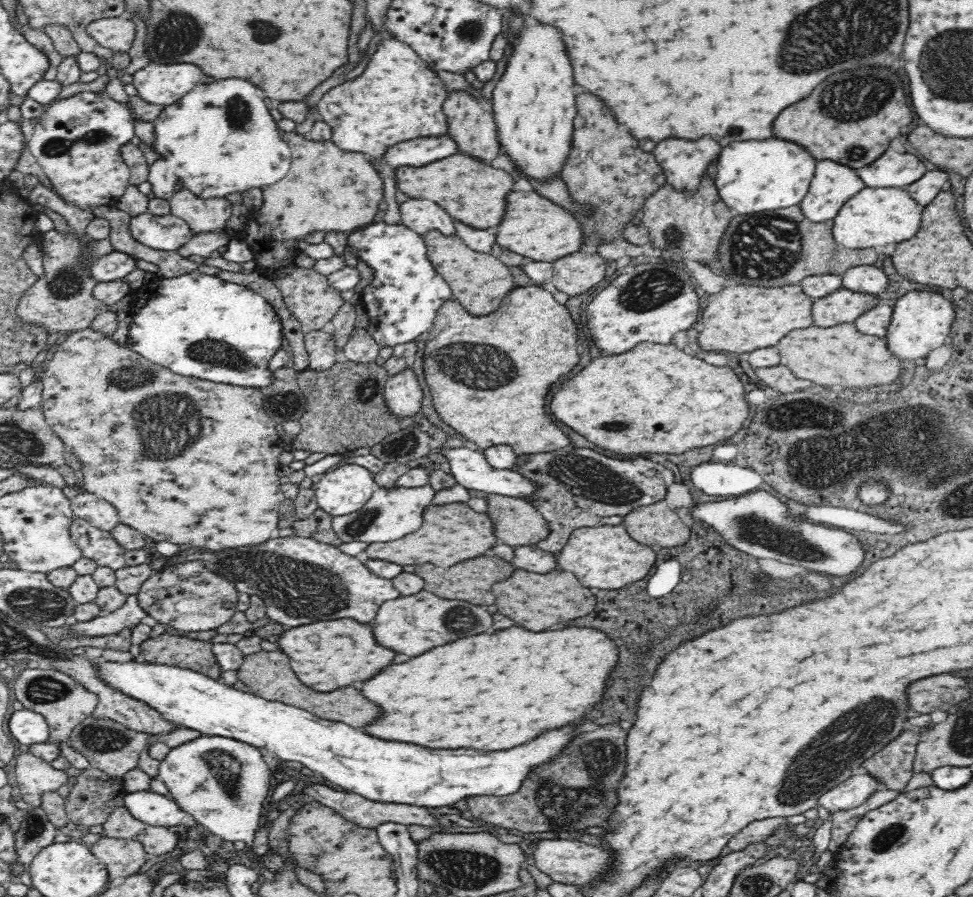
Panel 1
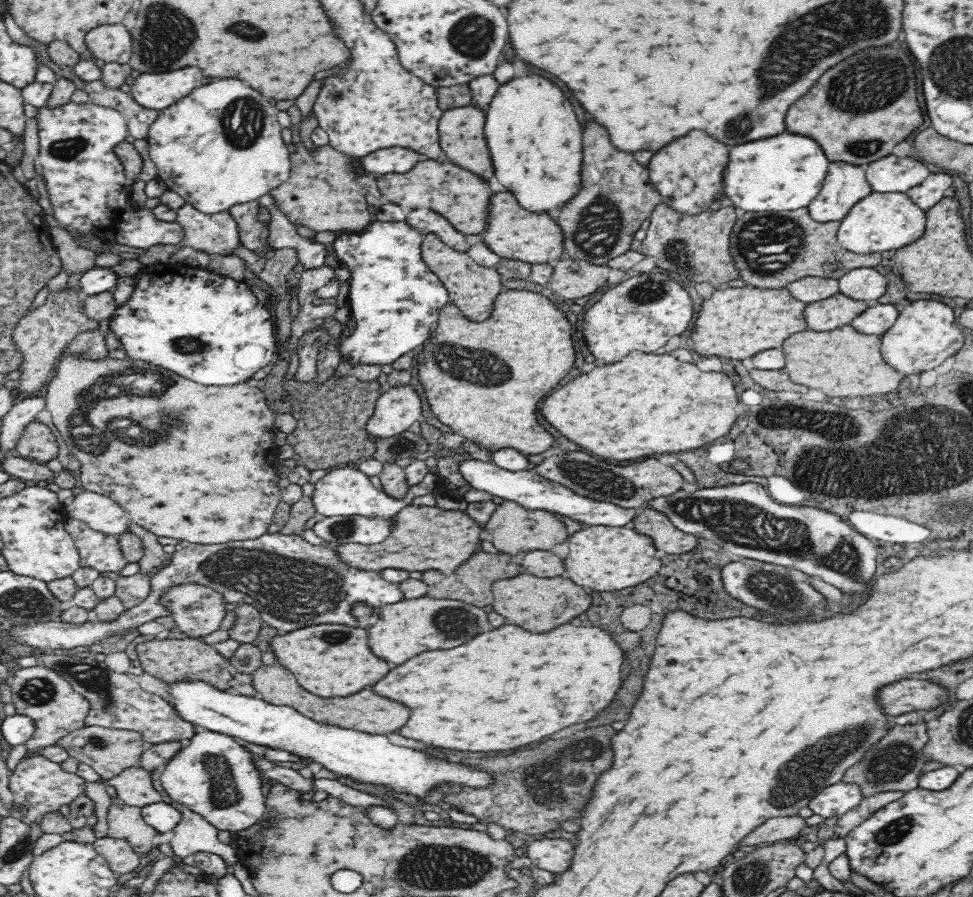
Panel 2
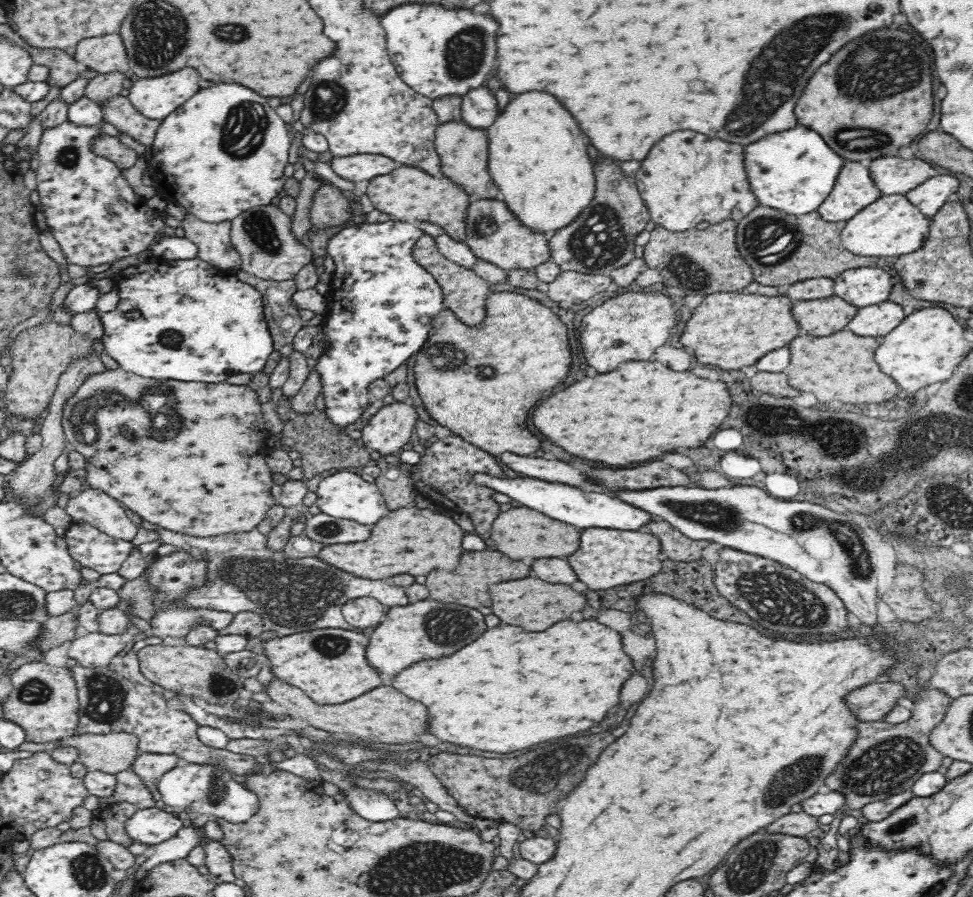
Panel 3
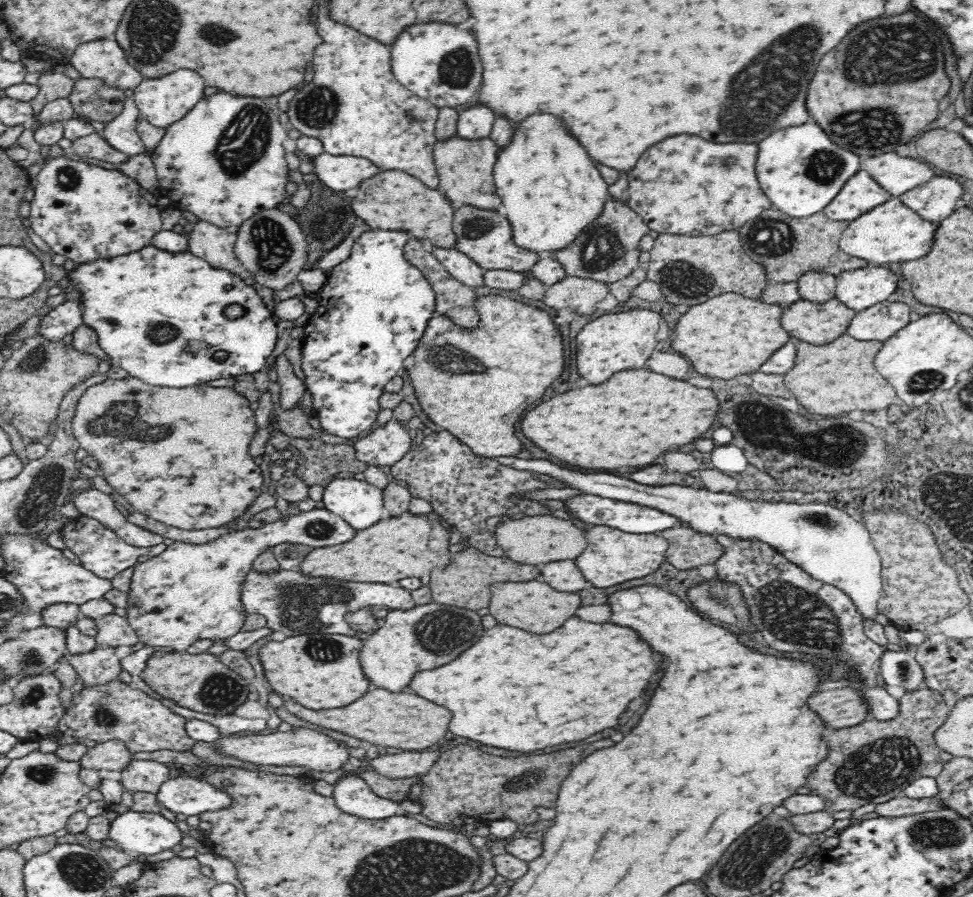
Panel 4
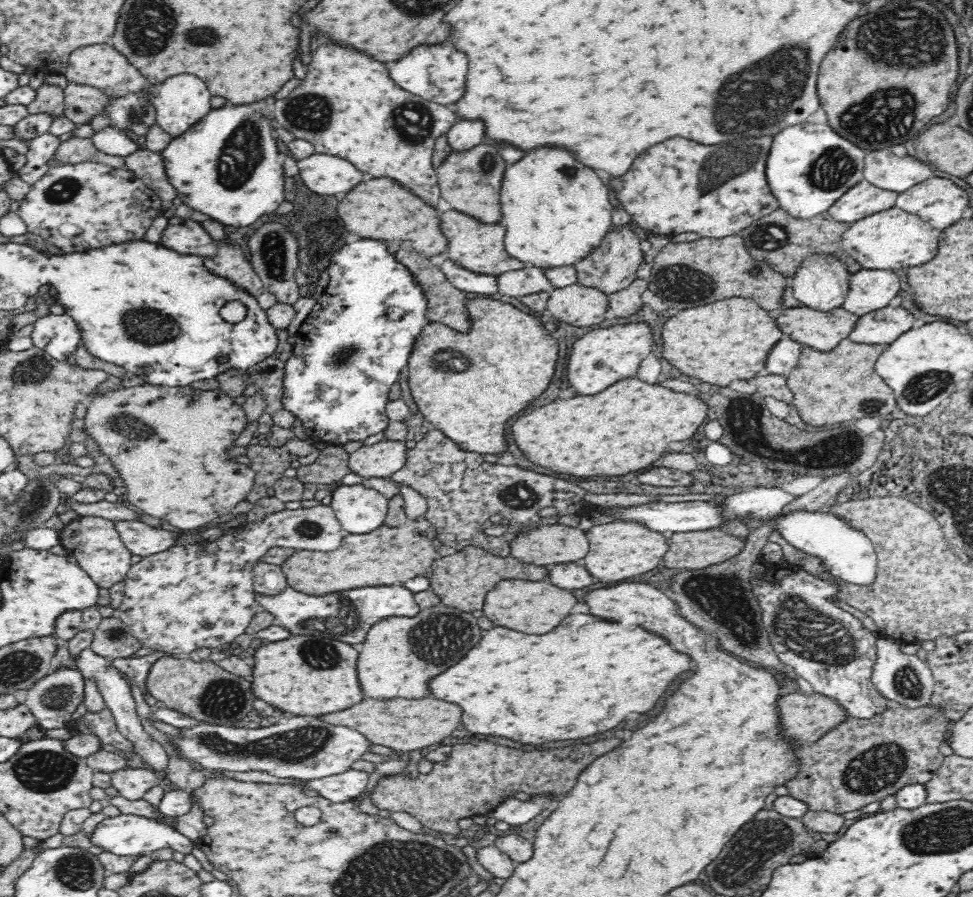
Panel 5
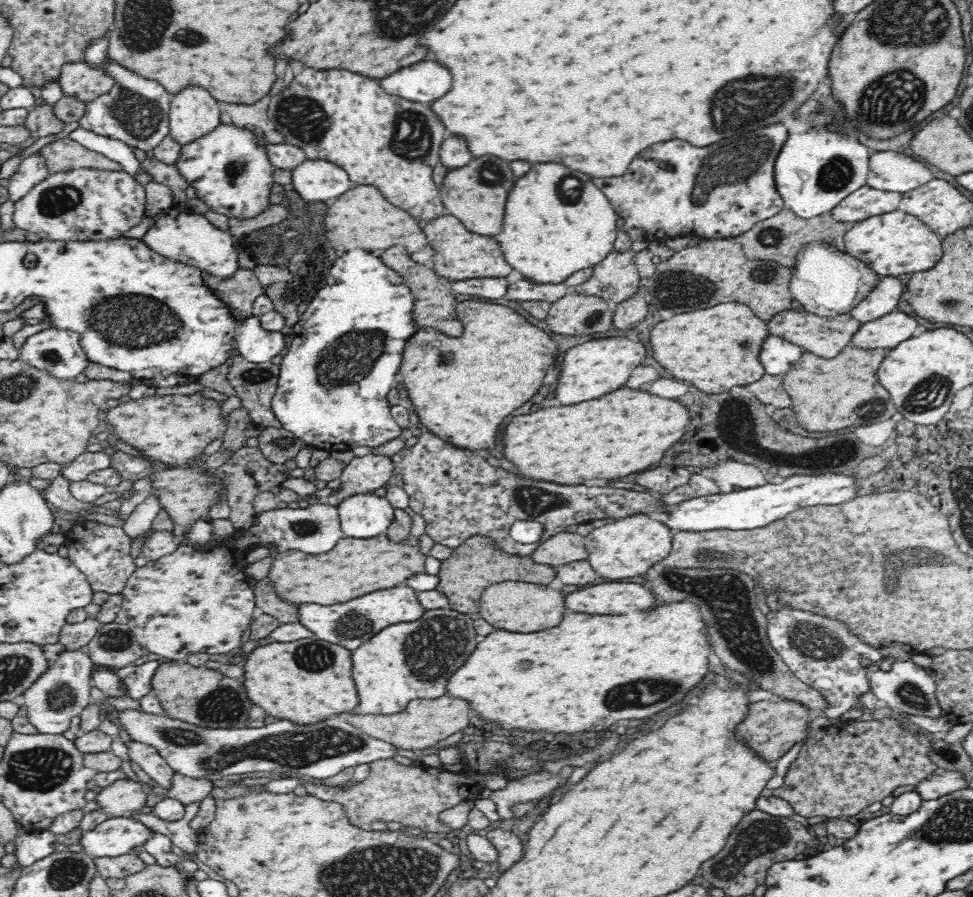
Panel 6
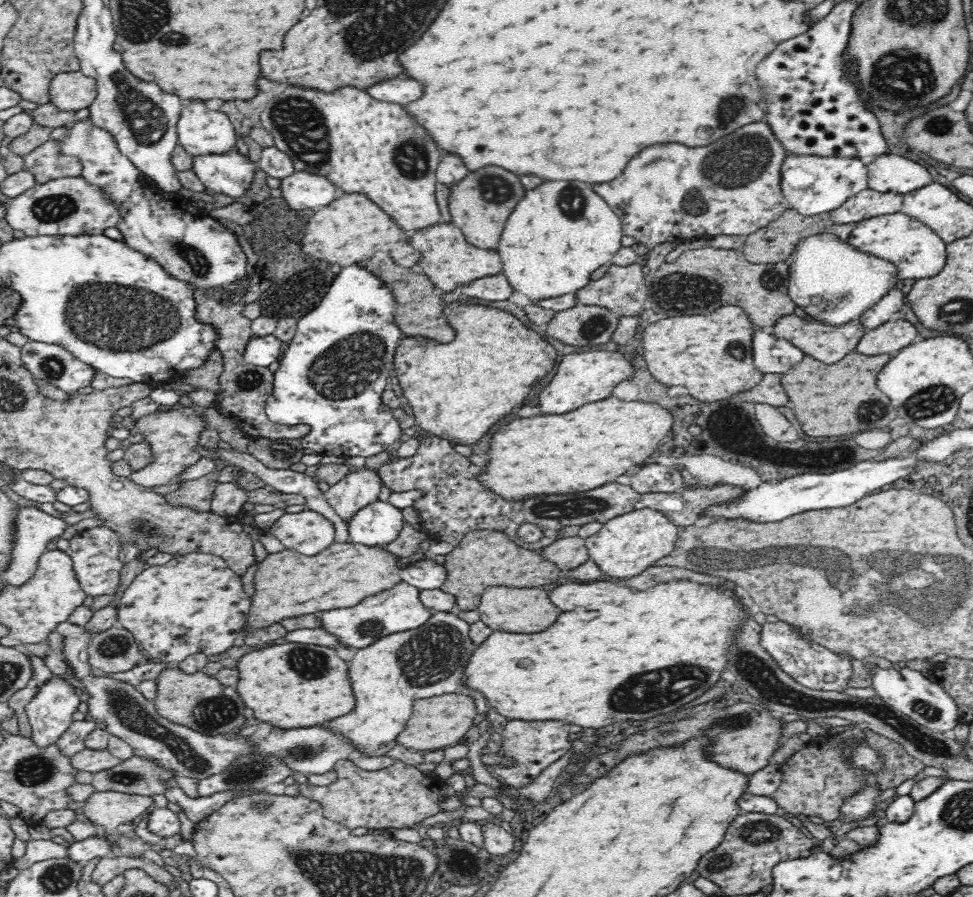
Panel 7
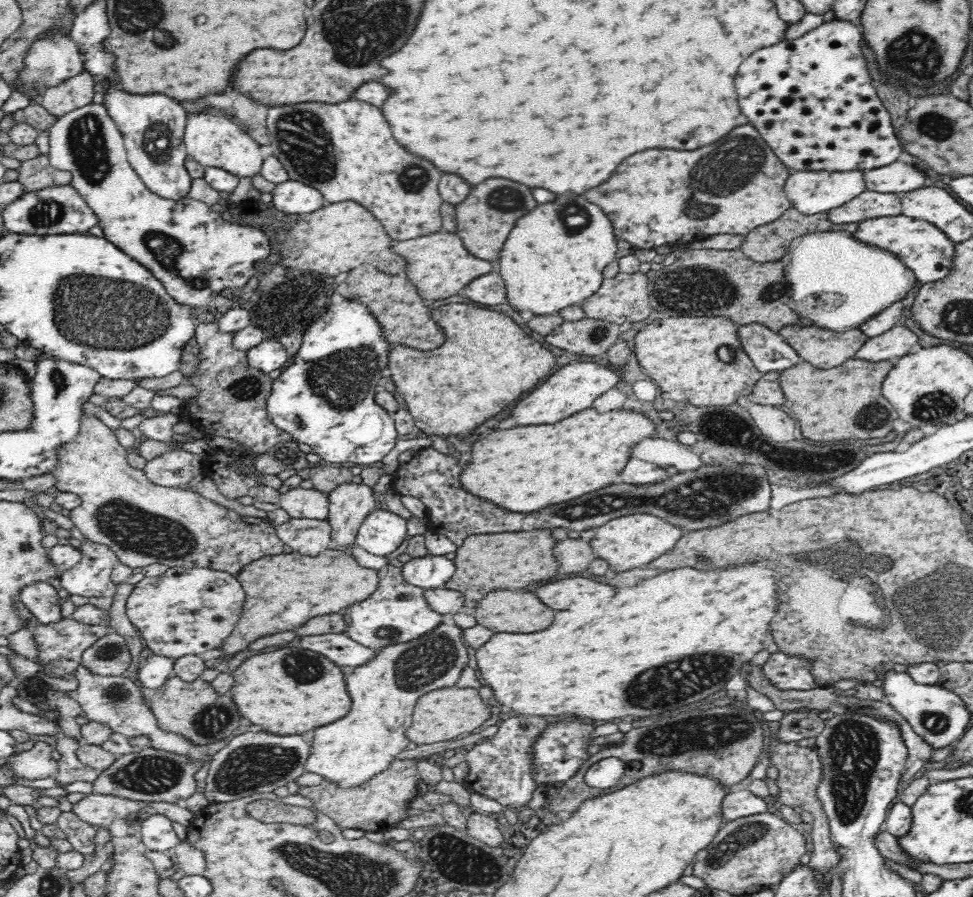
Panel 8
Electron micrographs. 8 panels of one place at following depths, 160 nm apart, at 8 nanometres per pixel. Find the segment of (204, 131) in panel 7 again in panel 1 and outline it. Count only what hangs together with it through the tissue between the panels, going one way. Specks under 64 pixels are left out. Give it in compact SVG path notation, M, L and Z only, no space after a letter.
M149 62L133 74L137 95L163 107L174 104L202 80L202 70L192 64Z

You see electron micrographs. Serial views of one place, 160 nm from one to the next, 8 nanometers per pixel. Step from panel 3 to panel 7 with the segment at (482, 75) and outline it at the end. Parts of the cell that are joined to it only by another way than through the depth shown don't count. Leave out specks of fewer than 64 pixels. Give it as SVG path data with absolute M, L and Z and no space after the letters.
M400 74L398 78L392 78L392 80L374 84L374 86L368 90L368 94L370 94L372 98L384 100L384 102L398 102L398 104L414 102L416 98L422 96L422 92L424 92L424 90L422 90L420 82L410 80L410 78L406 78L404 74Z

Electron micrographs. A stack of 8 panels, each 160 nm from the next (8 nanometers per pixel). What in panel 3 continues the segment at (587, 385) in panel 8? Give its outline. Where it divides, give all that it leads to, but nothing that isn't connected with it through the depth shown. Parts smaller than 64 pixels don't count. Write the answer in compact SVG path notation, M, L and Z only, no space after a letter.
M644 291L628 292L612 297L602 305L588 313L580 326L580 344L584 360L598 370L600 374L616 370L620 364L630 361L650 361L657 348L668 344L674 326L676 326L676 310L670 297L662 294L649 294Z

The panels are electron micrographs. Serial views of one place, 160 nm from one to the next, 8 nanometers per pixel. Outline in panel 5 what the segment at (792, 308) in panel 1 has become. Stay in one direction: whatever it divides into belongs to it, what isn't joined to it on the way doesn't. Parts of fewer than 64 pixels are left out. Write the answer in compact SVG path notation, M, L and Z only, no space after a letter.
M744 297L725 298L672 316L662 328L661 354L682 374L726 387L733 381L754 378L783 335L774 316L757 302Z

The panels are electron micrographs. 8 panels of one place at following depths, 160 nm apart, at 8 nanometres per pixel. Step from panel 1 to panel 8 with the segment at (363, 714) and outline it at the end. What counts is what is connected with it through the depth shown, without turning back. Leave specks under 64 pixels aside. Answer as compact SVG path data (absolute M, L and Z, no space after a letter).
M444 686L423 694L413 708L412 724L406 736L416 744L434 744L442 740L453 740L474 732L483 722L493 719L498 713L489 704L484 703L473 687Z

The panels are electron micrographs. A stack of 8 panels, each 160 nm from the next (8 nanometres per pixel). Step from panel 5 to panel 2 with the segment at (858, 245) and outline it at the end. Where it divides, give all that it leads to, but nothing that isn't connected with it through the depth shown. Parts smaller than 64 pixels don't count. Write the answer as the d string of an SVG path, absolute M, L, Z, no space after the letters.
M872 191L857 202L839 224L837 240L848 252L880 254L886 250L895 252L922 238L926 216L924 211L910 200L907 193Z

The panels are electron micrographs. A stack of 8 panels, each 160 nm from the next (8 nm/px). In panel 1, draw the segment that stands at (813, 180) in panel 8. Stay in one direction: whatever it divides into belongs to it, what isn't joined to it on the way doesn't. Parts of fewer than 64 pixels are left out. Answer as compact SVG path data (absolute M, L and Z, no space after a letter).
M780 138L758 142L730 142L721 148L717 161L715 186L734 215L760 211L771 214L777 209L800 204L814 178L818 162L806 148Z

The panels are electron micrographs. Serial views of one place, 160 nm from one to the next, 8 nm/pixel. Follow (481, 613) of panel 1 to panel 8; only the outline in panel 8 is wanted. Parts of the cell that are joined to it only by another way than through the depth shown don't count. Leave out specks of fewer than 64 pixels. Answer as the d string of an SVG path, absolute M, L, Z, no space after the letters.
M440 625L434 628L434 630L431 630L429 633L426 633L423 637L411 640L410 642L394 643L390 646L385 646L382 650L378 651L380 654L378 654L378 658L374 658L374 662L368 662L368 664L357 666L354 668L352 674L345 676L346 690L352 699L351 708L346 716L339 718L337 721L330 722L330 724L327 724L326 726L318 727L315 730L311 753L305 762L305 771L307 773L320 775L322 780L326 779L334 783L334 785L338 785L338 787L342 787L344 789L362 786L362 784L368 782L377 774L385 771L391 765L391 762L396 759L396 756L398 756L398 754L400 754L403 750L406 750L406 746L410 744L411 740L406 736L406 731L410 724L412 724L413 708L418 698L420 698L423 694L426 694L426 692L430 692L430 690L444 688L444 686L454 686L454 684L458 682L460 672L464 670L464 667L473 663L473 652L466 645L466 642L463 639L463 630L457 625Z

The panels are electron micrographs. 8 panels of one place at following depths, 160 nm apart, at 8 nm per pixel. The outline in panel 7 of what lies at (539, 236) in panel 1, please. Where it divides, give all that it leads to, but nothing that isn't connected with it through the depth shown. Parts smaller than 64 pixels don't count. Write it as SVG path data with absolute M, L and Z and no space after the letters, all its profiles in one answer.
M440 222L430 228L410 232L412 238L408 245L422 254L418 270L434 285L437 292L453 292L458 286L467 285L473 280L494 276L502 270L502 261L496 250L480 250L472 246L462 234L462 231L450 223Z

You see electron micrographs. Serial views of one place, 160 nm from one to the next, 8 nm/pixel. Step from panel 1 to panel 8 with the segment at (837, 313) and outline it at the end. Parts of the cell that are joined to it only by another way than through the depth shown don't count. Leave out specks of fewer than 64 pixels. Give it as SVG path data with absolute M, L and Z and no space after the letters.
M790 325L778 331L806 362L818 368L834 368L852 358L869 339L860 328L832 332L819 326Z

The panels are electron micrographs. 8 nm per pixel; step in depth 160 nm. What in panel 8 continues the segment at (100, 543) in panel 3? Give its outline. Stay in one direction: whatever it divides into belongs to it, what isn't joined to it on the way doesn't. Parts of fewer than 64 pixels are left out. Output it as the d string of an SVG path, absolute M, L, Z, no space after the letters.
M84 540L79 551L82 553L80 562L65 570L60 576L60 586L68 594L78 594L78 596L86 596L91 599L92 597L112 597L116 594L117 586L111 578L111 572L114 565L119 562L118 557L114 551L108 546L98 544L96 542Z

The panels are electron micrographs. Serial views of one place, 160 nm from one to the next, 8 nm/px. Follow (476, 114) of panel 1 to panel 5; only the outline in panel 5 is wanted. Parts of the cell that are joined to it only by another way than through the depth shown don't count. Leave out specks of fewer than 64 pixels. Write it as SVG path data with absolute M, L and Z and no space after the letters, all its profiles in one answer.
M476 146L469 151L452 151L436 171L441 197L451 208L484 224L498 223L501 219L500 193L506 162L494 146Z

